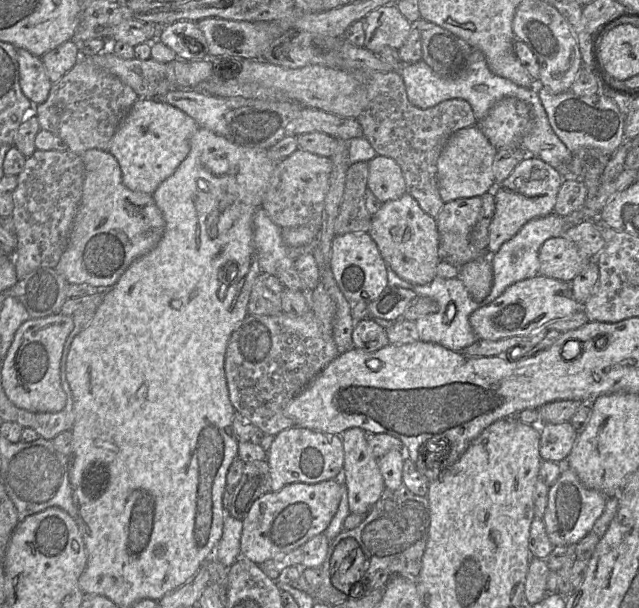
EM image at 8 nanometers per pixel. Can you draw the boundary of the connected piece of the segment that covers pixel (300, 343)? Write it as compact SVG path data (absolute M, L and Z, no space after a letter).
M308 311L300 316L288 315L284 312L277 315L248 314L231 333L225 352L224 372L229 400L235 411L239 412L251 424L259 428L264 434L275 436L282 430L295 426L293 420L286 415L286 406L288 403L295 398L338 354L333 335L324 334L321 331L319 322L312 311Z

